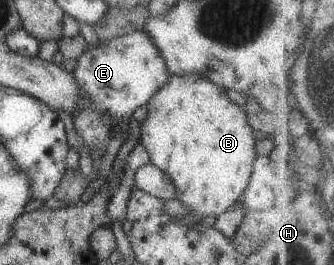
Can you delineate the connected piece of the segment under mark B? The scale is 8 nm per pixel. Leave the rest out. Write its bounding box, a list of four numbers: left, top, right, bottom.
[138,75,259,222]

